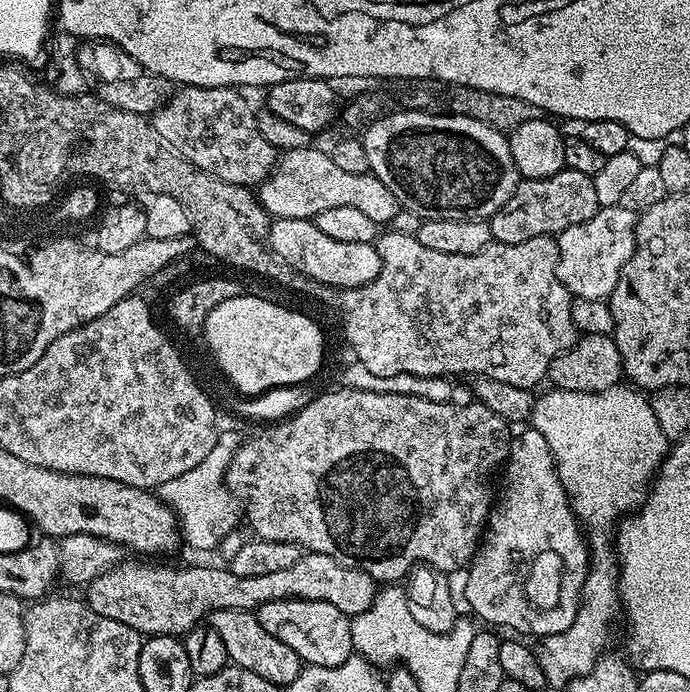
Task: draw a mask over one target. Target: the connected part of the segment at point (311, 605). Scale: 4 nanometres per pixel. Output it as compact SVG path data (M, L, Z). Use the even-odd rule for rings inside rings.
M286 598L266 602L255 609L258 622L262 622L269 634L274 634L278 642L283 642L298 654L305 665L313 668L329 668L342 666L354 654L352 642L352 622L338 606L330 606L330 602L314 602L302 598Z

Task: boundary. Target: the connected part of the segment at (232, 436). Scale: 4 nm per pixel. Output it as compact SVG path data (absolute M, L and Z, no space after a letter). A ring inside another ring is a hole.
M224 429L217 435L212 450L206 458L188 470L166 482L158 490L161 500L175 513L181 537L187 544L196 550L217 549L224 536L237 529L238 518L242 516L241 505L233 498L224 483L225 474L228 472L237 449L242 443L242 436L232 430Z

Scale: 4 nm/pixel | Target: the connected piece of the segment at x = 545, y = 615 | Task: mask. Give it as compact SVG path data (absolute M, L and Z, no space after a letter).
M534 427L525 428L517 440L515 437L511 441L506 467L503 469L504 480L508 483L504 488L504 497L495 501L486 531L467 567L469 582L466 597L470 598L473 613L488 623L485 625L497 629L513 628L516 631L513 633L521 637L539 638L570 630L570 622L574 622L580 609L580 596L584 593L584 583L588 577L590 548L582 525L572 511L572 503L558 478L556 463L546 438L538 434Z

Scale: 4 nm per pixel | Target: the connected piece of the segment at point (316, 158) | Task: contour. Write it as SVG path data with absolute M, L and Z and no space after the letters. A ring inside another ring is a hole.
M305 146L298 150L290 150L283 153L276 163L276 169L258 186L258 203L268 213L269 217L280 219L306 219L312 220L322 210L334 210L334 206L355 206L362 210L362 214L368 215L377 226L391 225L392 219L401 210L398 198L390 194L390 186L382 182L371 172L362 174L349 174L347 170L341 170L333 162L327 151L319 152L313 146Z

